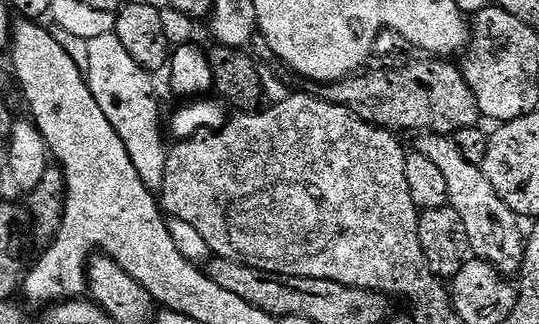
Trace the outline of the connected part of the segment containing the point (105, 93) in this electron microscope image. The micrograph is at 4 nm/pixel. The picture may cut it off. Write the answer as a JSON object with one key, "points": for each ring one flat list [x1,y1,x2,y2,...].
{"points":[[117,33,100,36,89,41,92,64,87,71,87,80,93,96,100,103,105,116,120,134,137,172,151,191,165,187,170,169,170,148,164,140,162,108,156,92,155,77,140,66]]}

